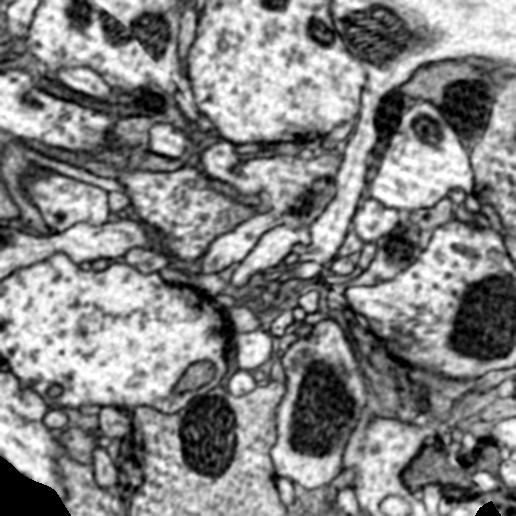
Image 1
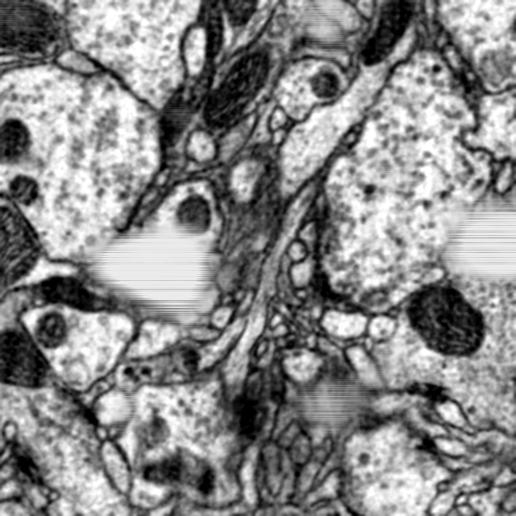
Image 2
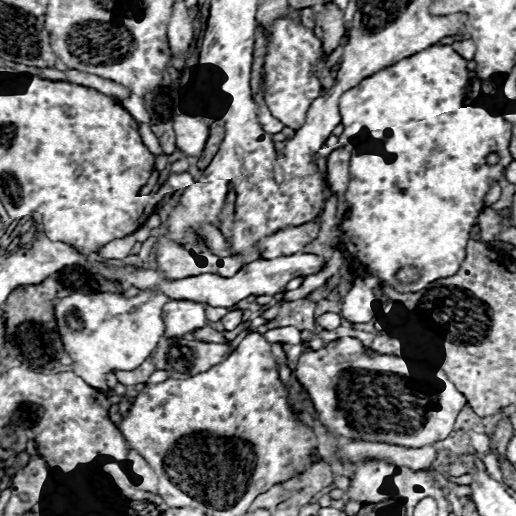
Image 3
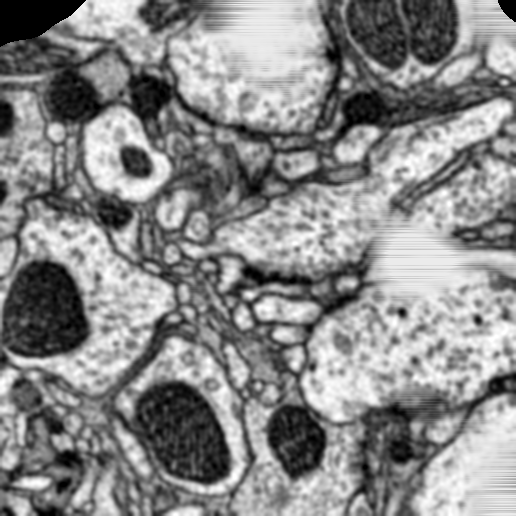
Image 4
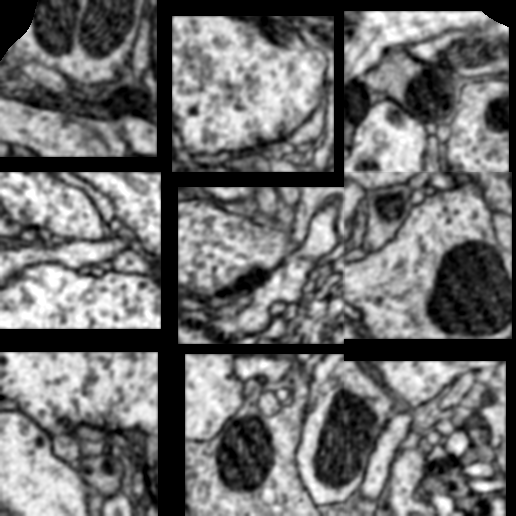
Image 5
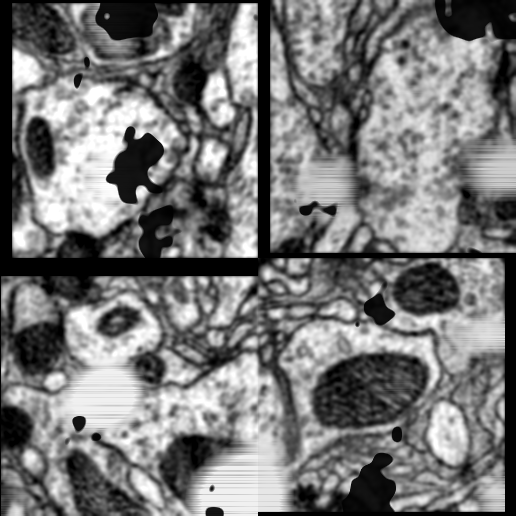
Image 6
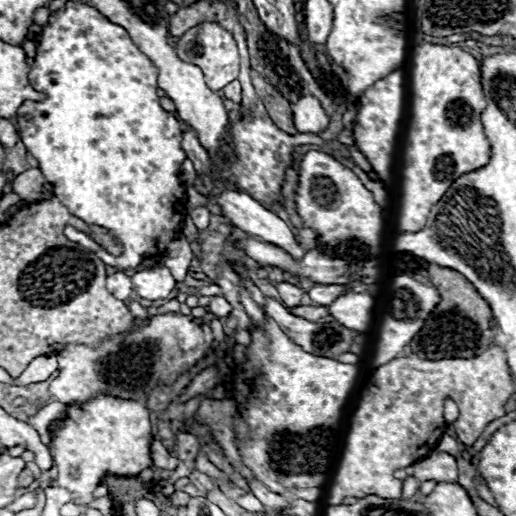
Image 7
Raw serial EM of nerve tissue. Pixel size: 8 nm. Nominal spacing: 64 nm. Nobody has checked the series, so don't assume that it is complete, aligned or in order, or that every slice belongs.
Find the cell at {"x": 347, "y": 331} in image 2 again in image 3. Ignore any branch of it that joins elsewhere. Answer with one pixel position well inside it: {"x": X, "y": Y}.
{"x": 360, "y": 305}

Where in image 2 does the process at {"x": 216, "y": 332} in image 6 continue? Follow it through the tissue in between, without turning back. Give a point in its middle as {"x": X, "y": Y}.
{"x": 222, "y": 315}

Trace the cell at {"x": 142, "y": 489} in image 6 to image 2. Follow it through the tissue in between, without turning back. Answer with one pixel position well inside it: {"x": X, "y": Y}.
{"x": 115, "y": 466}

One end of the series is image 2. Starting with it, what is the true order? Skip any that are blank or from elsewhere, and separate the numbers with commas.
2, 7, 1, 3, 5, 4, 6

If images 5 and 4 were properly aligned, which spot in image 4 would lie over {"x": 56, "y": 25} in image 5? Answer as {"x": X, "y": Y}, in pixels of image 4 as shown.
{"x": 429, "y": 30}

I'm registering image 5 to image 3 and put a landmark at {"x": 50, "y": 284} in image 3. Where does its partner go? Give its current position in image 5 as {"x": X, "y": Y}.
{"x": 373, "y": 80}

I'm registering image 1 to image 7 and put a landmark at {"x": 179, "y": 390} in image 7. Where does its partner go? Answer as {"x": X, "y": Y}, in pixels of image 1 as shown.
{"x": 365, "y": 374}

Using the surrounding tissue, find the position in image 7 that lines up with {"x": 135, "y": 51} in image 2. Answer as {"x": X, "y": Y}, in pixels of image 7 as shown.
{"x": 384, "y": 30}

